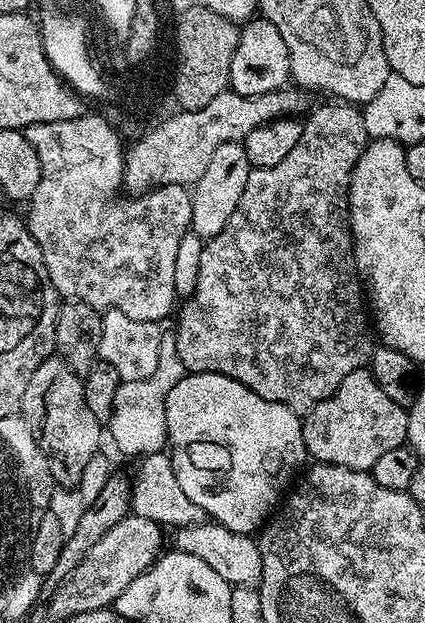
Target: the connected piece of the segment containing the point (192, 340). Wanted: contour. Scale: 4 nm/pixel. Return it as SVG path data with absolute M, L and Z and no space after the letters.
M332 104L336 106L320 106L316 111L313 109L311 113L303 119L304 131L302 136L298 136L298 144L294 144L294 149L281 160L279 164L274 164L270 168L262 168L261 170L253 169L250 176L246 180L246 188L242 188L242 196L238 200L238 208L234 208L234 216L230 216L230 220L226 220L226 228L222 228L222 232L218 236L207 239L204 243L204 251L202 252L202 264L198 264L198 284L194 288L192 297L187 299L179 307L180 319L174 325L174 331L177 338L177 354L184 364L185 371L194 374L225 374L234 380L238 380L242 384L246 384L246 388L250 388L254 392L258 392L258 396L262 396L262 400L270 400L282 404L286 408L290 408L295 414L301 416L308 413L314 408L314 404L318 404L322 400L326 400L326 396L330 396L338 388L338 384L342 384L342 380L346 380L346 376L350 376L350 372L359 370L369 365L374 349L374 326L370 321L370 310L366 305L366 290L362 285L362 275L356 268L356 254L352 251L352 228L348 224L348 189L350 188L350 180L352 173L356 167L356 161L362 156L362 152L369 144L368 133L366 132L366 124L364 123L364 115L355 105L352 104Z

